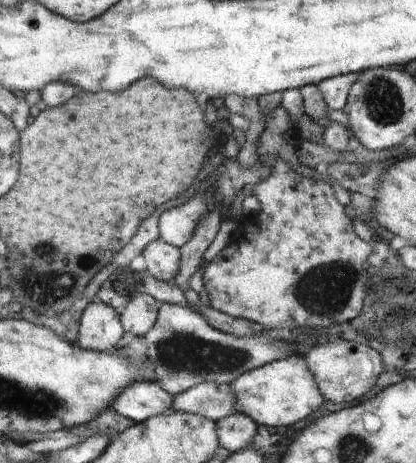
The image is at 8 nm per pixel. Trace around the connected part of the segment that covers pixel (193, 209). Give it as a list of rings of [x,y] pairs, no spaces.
[[[200,193],[182,205],[165,210],[158,220],[160,239],[180,249],[190,241],[198,222],[208,212],[205,195]]]

